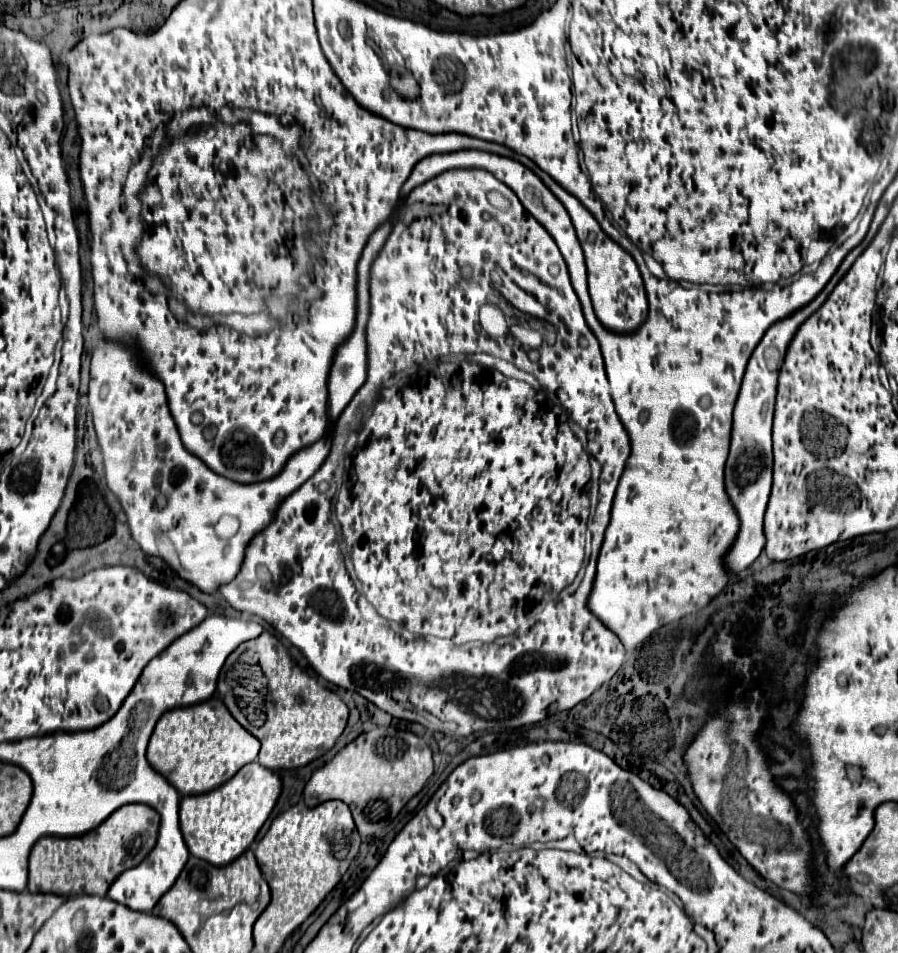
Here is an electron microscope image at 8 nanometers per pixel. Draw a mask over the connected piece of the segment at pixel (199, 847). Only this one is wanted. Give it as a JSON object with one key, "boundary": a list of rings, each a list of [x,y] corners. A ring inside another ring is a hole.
{"boundary":[[[257,762],[243,766],[231,782],[197,796],[183,796],[179,802],[179,824],[189,854],[215,866],[225,866],[239,858],[255,840],[259,828],[269,818],[281,792],[281,780],[275,772]]]}

